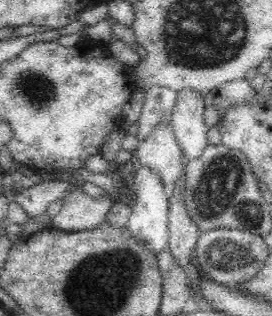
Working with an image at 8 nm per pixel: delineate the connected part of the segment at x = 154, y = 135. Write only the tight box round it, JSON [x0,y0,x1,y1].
[135,125,185,191]

